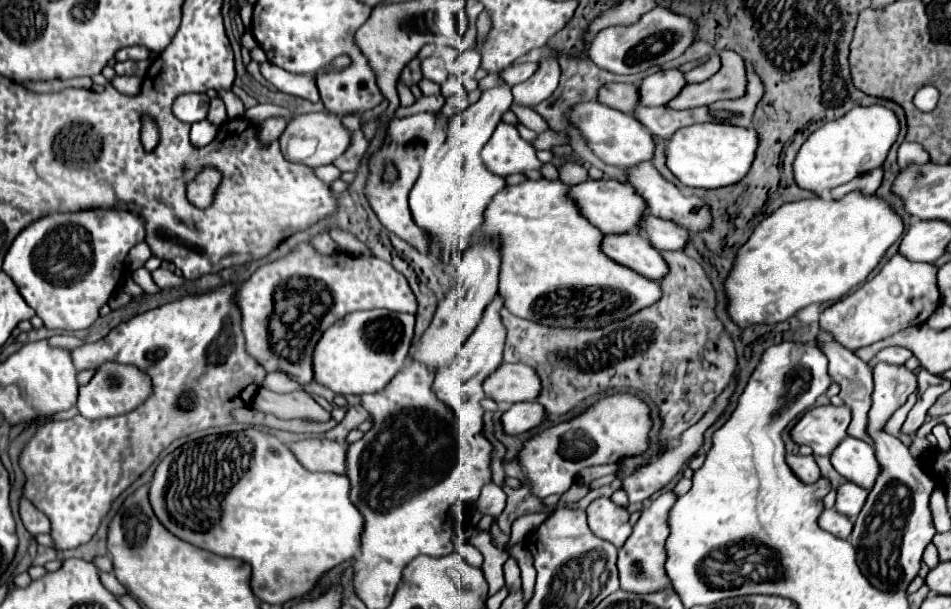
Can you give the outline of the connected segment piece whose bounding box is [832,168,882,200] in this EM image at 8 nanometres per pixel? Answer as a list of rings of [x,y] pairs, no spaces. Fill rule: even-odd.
[[[876,168],[876,170],[868,172],[868,174],[856,176],[856,178],[850,180],[848,184],[842,184],[842,186],[834,188],[834,190],[832,190],[832,198],[834,198],[834,200],[840,200],[844,194],[850,194],[850,192],[854,192],[854,190],[858,190],[858,192],[862,192],[862,194],[874,194],[874,192],[878,190],[880,182],[882,182],[882,168]]]

